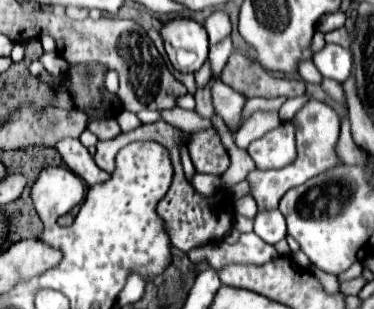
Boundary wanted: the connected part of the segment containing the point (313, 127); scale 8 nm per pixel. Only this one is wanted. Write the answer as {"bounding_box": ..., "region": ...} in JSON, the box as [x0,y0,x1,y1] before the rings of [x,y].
{"bounding_box":[246,98,340,212],"region":[[[310,98],[298,112],[296,116],[292,118],[292,124],[296,128],[296,146],[298,146],[298,158],[294,164],[286,166],[286,168],[280,168],[280,170],[254,170],[246,180],[250,182],[252,186],[252,196],[256,198],[258,202],[258,212],[264,212],[264,210],[276,210],[278,208],[278,202],[280,198],[286,194],[286,190],[294,188],[294,186],[300,186],[304,184],[308,178],[340,164],[336,152],[334,152],[334,146],[336,146],[336,140],[338,140],[338,132],[340,132],[340,118],[338,114],[334,112],[332,106],[316,100],[316,98]]]}

